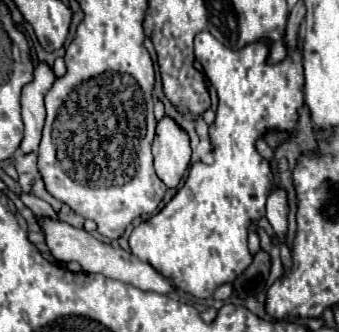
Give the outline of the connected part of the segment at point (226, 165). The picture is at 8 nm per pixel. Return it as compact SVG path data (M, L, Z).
M200 32L194 38L194 54L202 64L208 80L218 92L216 120L210 124L212 142L212 164L196 162L190 166L184 186L174 194L174 198L160 210L160 214L144 220L136 226L128 238L130 250L144 262L150 262L164 276L174 280L174 286L196 298L208 298L220 284L234 282L252 262L248 250L248 228L252 222L264 216L264 204L272 190L272 168L256 150L256 140L270 132L294 132L298 126L298 110L304 106L304 68L302 50L288 48L282 62L272 64L268 60L270 46L264 42L246 44L240 50L230 50L218 42L210 32Z

